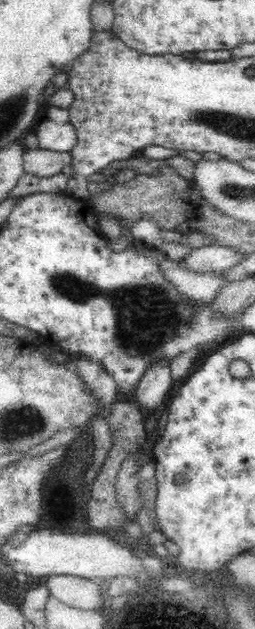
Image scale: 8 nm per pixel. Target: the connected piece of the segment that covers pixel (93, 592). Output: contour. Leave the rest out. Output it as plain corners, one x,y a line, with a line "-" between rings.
50,575
39,582
44,583
52,597
70,607
106,613
106,599
94,580
73,575

